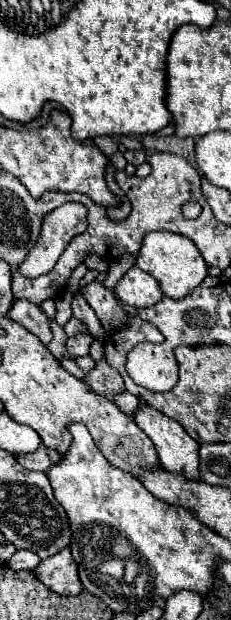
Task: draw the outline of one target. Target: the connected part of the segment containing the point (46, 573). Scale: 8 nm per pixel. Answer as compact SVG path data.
M63 548L49 560L41 562L33 572L47 588L51 588L57 594L71 596L71 594L79 594L83 590L81 580L77 576L77 566L71 558L69 548Z

